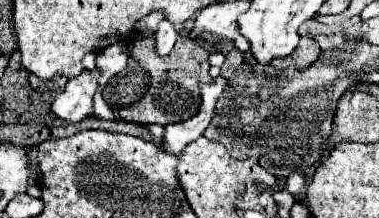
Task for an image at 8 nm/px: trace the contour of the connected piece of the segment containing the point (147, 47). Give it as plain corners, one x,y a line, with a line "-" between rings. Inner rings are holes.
143,37
131,43
129,47
131,57
143,65
143,69
151,77
151,85
143,97
127,107
117,109
119,117
123,121
135,121
135,123
179,123
189,117
193,117
199,111
199,83
209,83
209,53
195,43
191,37
183,37
175,43
173,51
165,57
157,55
155,51
155,37

